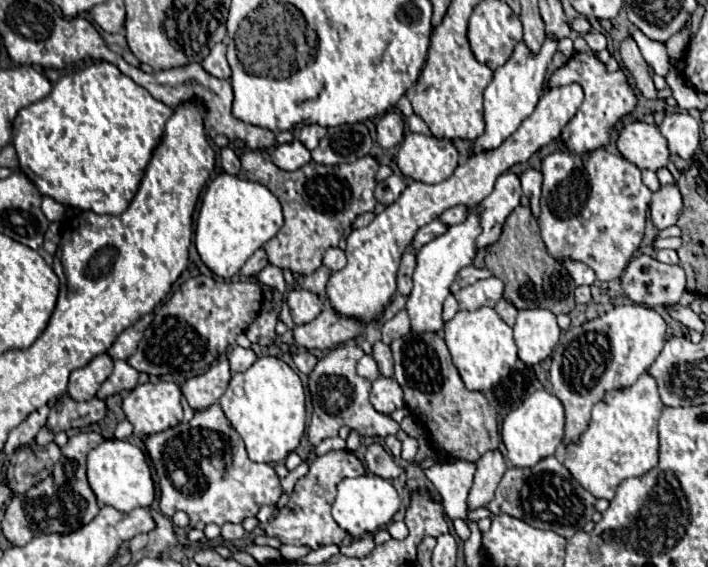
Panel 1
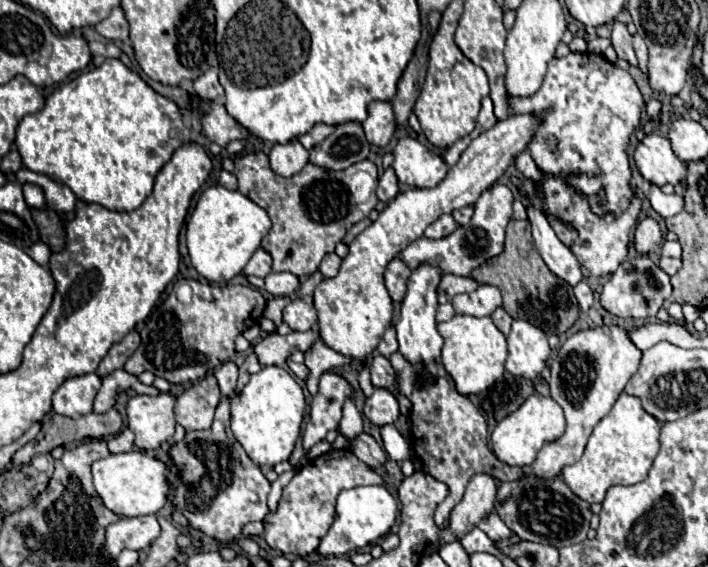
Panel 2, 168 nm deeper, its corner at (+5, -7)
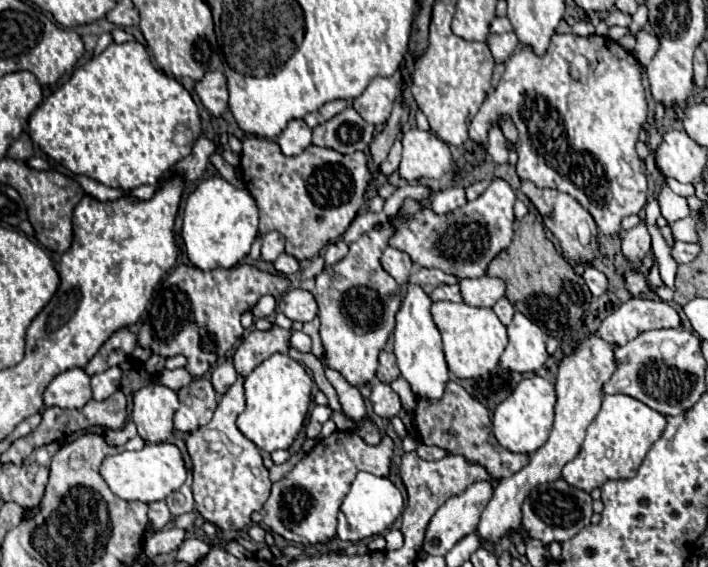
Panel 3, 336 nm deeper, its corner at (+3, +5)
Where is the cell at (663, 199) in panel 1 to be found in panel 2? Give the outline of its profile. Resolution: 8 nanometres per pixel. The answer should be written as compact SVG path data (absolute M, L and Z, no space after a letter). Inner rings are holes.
M644 218L634 232L634 240L632 246L638 254L648 254L648 252L656 252L660 250L664 244L664 234L660 230L660 226L656 224L656 220L652 218Z

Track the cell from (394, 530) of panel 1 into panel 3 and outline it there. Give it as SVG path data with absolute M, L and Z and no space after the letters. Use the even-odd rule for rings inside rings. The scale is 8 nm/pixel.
M390 528L384 538L386 538L386 550L402 548L402 532L398 528Z

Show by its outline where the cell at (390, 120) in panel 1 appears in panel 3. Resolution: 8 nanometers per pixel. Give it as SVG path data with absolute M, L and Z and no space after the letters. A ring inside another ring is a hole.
M390 76L390 78L374 78L366 92L354 100L356 112L374 126L382 126L392 110L392 104L398 96L400 90L400 76Z

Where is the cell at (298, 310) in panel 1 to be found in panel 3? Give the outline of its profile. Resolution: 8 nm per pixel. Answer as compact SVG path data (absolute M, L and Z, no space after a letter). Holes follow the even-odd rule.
M288 290L280 304L278 304L280 312L284 312L290 320L298 320L298 322L310 322L316 314L318 314L318 304L314 300L314 296L306 290Z

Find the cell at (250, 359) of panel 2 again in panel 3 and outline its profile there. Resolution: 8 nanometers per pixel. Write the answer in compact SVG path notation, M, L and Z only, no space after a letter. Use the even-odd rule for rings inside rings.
M238 376L238 380L220 398L210 424L200 426L186 436L186 448L194 466L192 494L196 512L224 532L246 530L252 524L250 514L262 510L272 486L268 470L262 464L260 450L254 442L242 436L236 426L236 418L240 412L244 412L244 406L244 376Z

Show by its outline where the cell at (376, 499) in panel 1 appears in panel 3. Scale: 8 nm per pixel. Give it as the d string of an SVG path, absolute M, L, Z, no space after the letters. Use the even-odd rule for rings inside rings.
M358 472L358 476L350 486L350 492L346 494L340 506L336 536L342 542L356 542L356 540L376 536L392 526L392 522L402 514L402 508L404 508L404 498L388 478L374 476L368 472Z

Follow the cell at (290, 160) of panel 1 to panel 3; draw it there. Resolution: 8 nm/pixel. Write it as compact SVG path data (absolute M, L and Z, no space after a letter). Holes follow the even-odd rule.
M292 120L276 142L284 156L298 156L312 144L312 130L304 120Z

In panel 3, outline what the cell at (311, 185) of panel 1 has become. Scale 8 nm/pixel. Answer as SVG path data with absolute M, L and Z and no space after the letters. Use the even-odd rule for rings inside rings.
M246 138L242 140L242 154L240 154L240 168L242 168L242 182L246 190L254 196L258 210L260 210L260 234L270 230L278 230L286 238L286 254L294 256L296 260L308 260L320 254L320 250L332 242L336 242L342 232L350 226L356 218L358 210L364 202L364 192L372 180L372 170L368 168L368 158L364 152L354 154L340 154L330 148L308 146L298 156L282 156L280 146L268 138Z

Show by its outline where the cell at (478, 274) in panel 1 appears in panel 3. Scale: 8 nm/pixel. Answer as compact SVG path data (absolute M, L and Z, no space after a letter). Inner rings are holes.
M422 268L418 274L412 274L410 276L410 282L418 282L424 292L432 292L436 286L442 286L442 284L458 284L458 278L452 276L452 274L446 274L438 268Z

